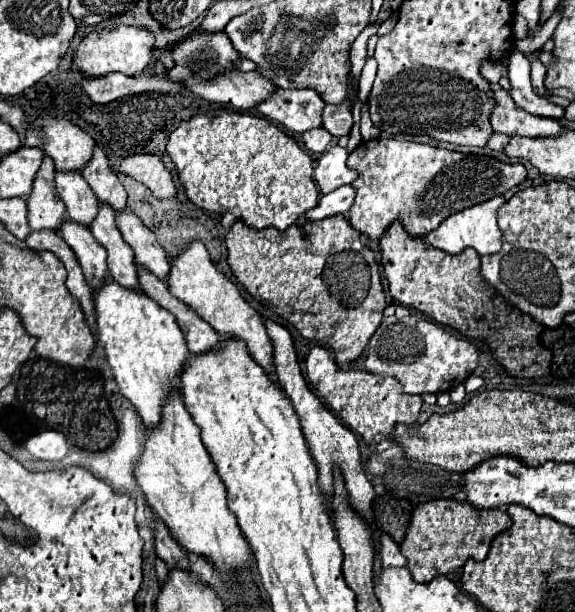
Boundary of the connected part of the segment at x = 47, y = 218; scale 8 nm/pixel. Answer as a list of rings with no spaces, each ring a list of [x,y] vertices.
[[[46,154],[42,160],[42,166],[38,170],[38,176],[34,178],[34,188],[32,188],[32,194],[28,196],[26,204],[28,204],[28,224],[32,230],[58,230],[58,226],[66,214],[66,208],[64,208],[60,196],[56,194],[54,164],[50,164],[50,160],[46,160]]]

